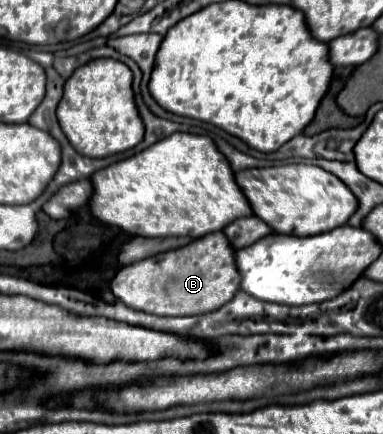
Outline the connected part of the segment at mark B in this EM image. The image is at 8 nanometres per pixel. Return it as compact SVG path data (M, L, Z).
M222 231L208 233L184 247L142 259L122 267L110 281L112 293L132 309L152 315L200 315L228 303L240 289L240 273L234 263L234 249Z

